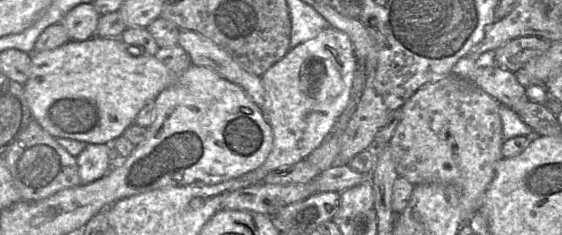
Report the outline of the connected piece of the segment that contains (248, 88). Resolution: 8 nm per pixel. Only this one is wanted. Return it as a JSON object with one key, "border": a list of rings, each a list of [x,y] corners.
{"border":[[[181,29],[178,44],[189,54],[192,66],[212,69],[242,88],[263,109],[266,94],[261,77],[247,72],[224,49],[195,31]]]}

